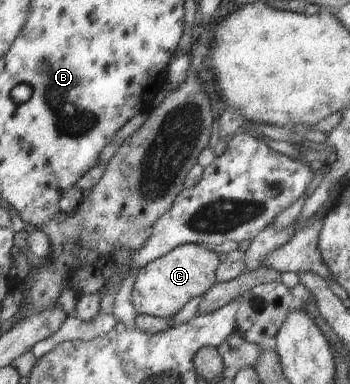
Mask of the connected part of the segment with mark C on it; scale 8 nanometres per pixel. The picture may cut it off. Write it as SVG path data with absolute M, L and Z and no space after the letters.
M191 243L178 246L168 255L145 265L144 269L138 271L139 276L133 288L133 304L137 312L140 315L173 318L187 306L187 302L197 296L204 296L216 286L217 270L221 263L217 252L206 245Z

